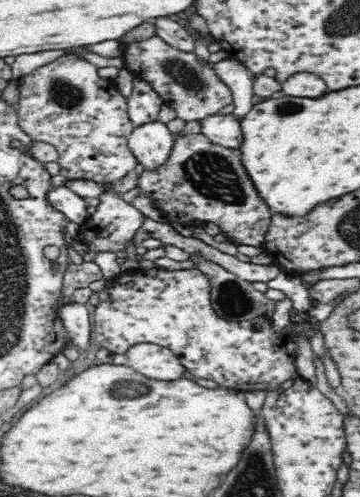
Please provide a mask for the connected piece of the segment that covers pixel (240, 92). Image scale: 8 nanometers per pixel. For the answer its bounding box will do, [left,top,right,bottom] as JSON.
[212,58,253,120]

